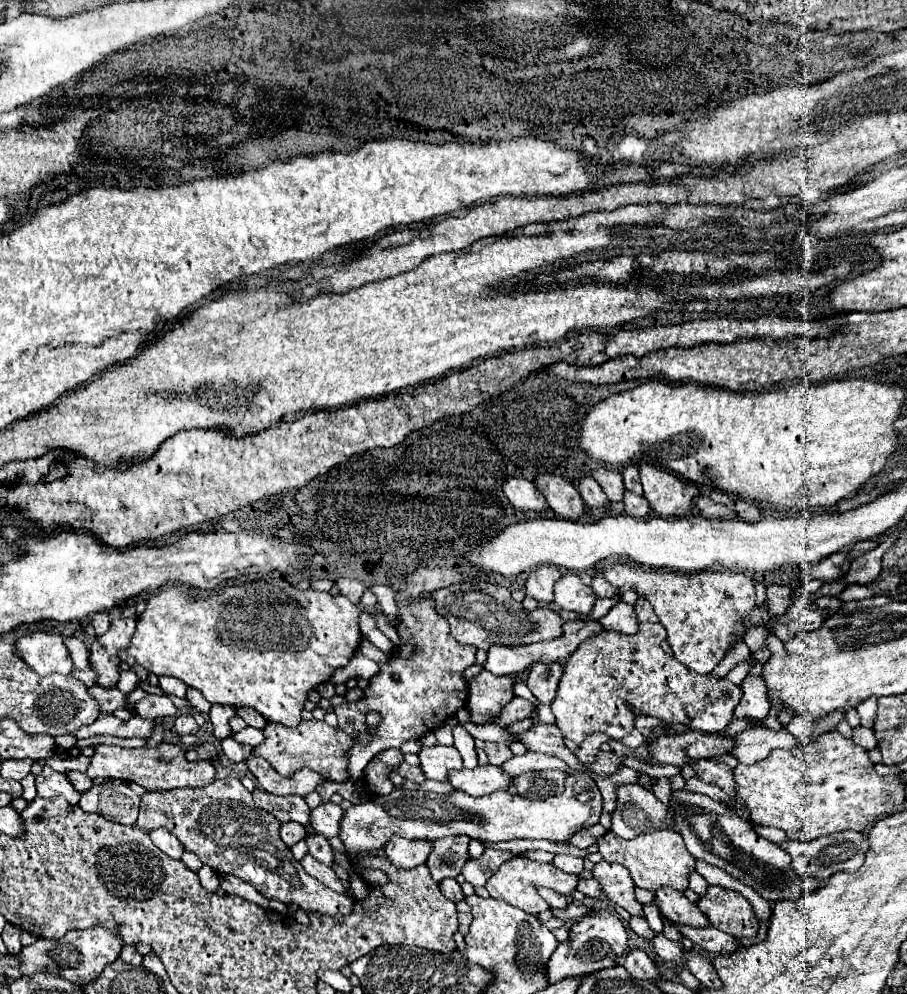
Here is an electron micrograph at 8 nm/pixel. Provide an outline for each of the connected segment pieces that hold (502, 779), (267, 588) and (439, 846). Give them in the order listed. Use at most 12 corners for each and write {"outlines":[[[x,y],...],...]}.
{"outlines":[[[494,765],[450,771],[446,781],[472,797],[508,789]],[[166,585],[126,653],[298,727],[362,639],[344,595]],[[468,835],[436,839],[432,879],[456,877],[468,861]]]}

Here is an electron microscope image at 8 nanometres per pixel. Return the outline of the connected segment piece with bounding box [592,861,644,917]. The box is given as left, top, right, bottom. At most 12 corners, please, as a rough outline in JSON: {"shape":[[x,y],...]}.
{"shape":[[600,861],[592,877],[632,917],[644,917],[626,867]]}

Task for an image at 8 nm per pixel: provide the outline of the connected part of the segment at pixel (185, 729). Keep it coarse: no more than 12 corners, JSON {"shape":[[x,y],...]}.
{"shape":[[188,711],[174,719],[178,735],[198,733],[198,723]]}

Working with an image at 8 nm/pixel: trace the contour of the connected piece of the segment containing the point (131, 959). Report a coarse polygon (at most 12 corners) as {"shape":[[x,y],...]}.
{"shape":[[126,945],[120,959],[131,965],[142,965],[142,955]]}

